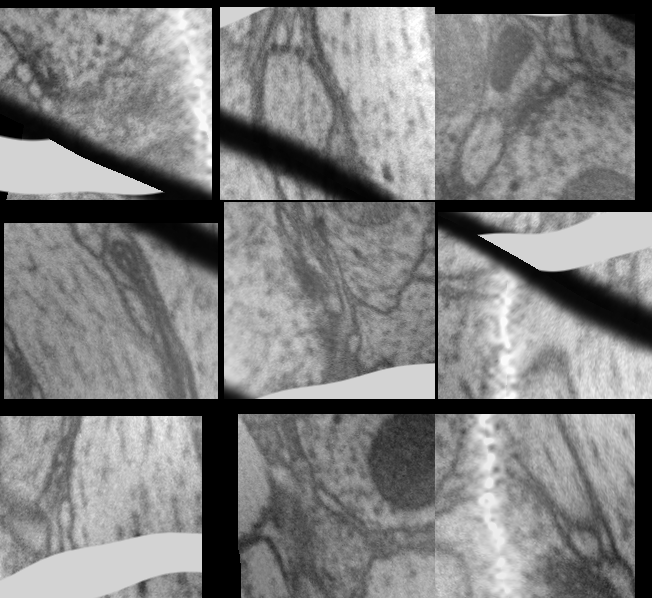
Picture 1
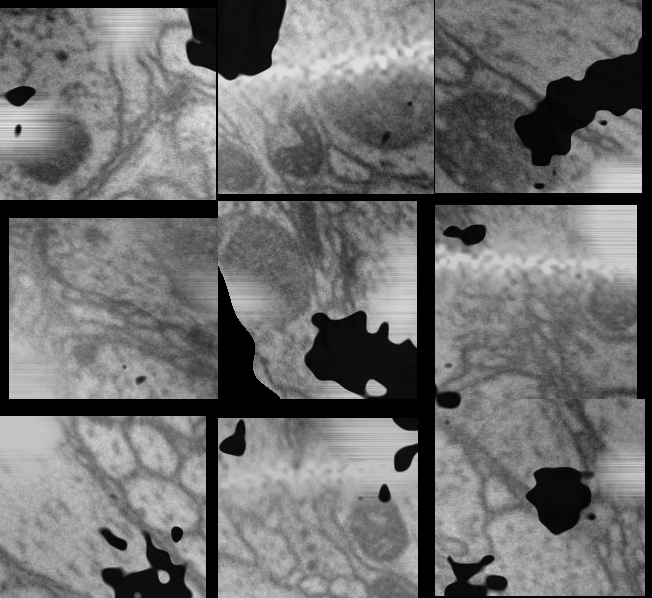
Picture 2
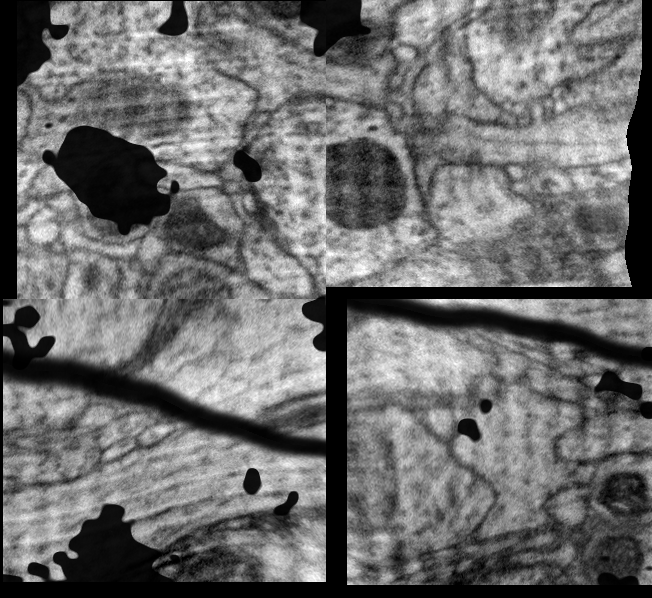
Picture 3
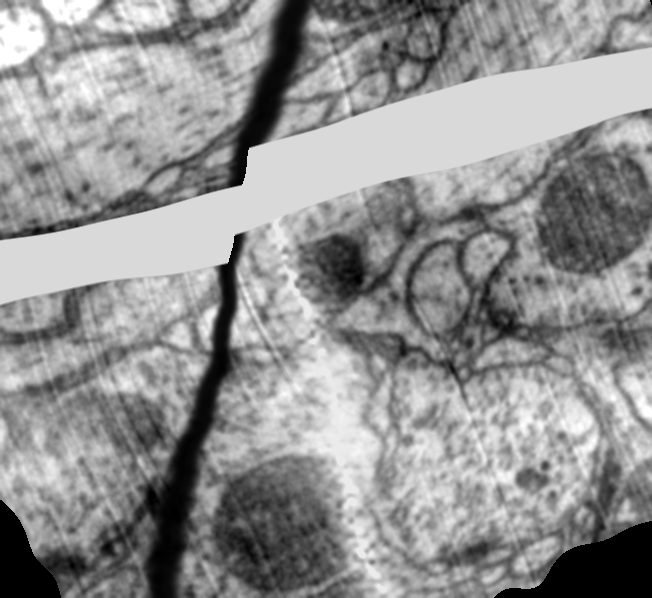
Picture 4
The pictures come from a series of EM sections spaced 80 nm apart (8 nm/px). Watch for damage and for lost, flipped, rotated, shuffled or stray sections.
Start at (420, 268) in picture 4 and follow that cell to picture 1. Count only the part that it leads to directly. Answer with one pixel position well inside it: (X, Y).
(542, 445)

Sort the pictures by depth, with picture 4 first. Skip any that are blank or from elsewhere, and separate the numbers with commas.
4, 2, 1, 3

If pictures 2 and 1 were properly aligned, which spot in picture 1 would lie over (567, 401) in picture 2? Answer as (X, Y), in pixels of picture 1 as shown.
(68, 420)

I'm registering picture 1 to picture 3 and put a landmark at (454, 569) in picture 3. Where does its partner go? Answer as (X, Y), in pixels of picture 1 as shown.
(318, 277)

